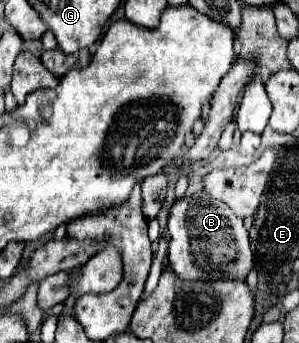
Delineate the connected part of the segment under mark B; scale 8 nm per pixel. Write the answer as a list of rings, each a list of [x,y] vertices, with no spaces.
[[[207,193],[177,199],[169,213],[169,267],[179,279],[245,279],[253,267],[249,233],[231,207]]]

